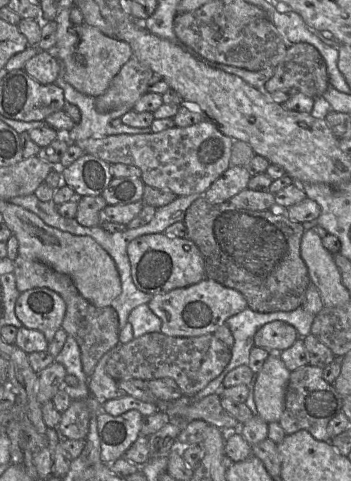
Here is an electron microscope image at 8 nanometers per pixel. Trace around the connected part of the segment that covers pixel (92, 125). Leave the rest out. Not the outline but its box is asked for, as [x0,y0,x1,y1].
[55,63,155,143]

